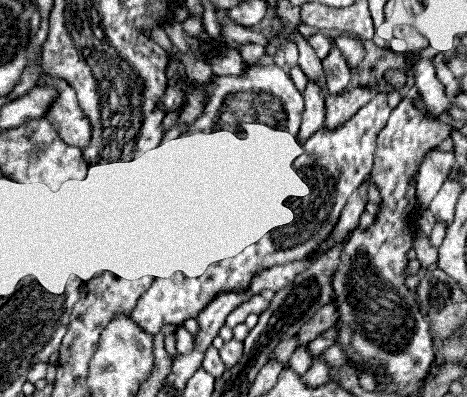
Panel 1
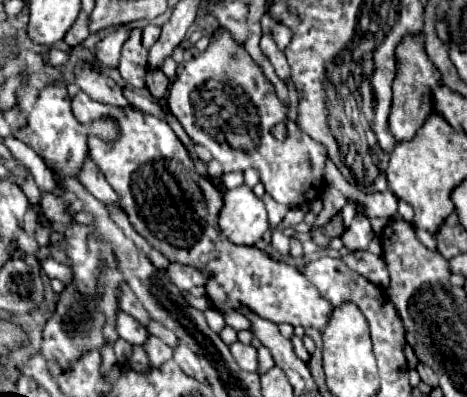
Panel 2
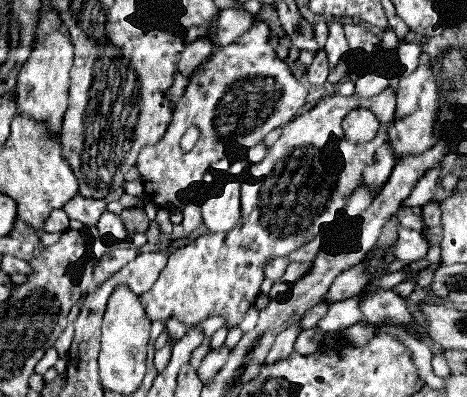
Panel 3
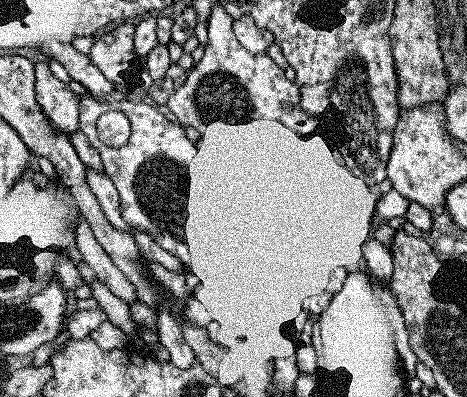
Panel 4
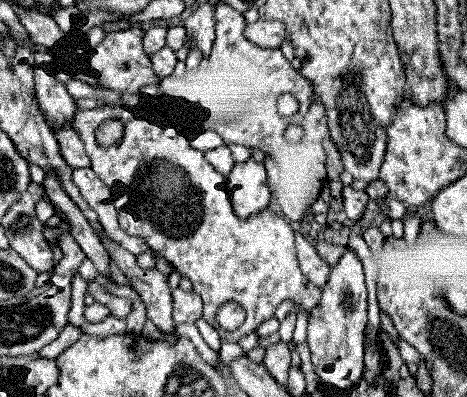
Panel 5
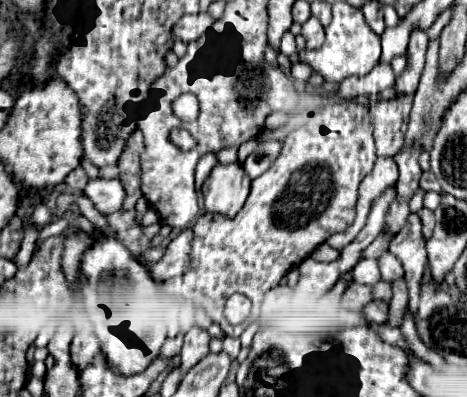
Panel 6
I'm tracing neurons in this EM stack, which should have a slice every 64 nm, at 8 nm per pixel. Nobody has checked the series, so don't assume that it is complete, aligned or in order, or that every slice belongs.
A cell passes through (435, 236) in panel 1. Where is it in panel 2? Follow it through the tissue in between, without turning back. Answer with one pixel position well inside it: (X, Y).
(28, 243)

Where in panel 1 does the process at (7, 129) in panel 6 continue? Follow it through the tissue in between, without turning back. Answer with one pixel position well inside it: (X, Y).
(49, 173)

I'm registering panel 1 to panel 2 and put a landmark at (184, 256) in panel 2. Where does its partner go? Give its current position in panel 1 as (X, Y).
(284, 258)

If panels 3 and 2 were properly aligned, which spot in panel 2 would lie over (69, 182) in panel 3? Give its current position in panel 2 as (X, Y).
(393, 172)

